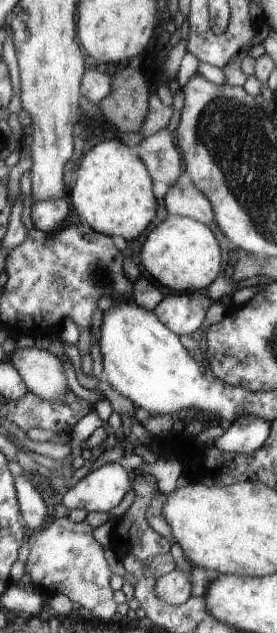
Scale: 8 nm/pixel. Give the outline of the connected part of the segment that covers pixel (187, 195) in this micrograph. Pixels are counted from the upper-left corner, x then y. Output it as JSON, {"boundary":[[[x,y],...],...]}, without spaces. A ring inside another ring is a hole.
{"boundary":[[[185,171],[175,181],[175,185],[169,187],[164,200],[166,209],[171,215],[187,216],[204,222],[205,225],[209,225],[209,229],[218,226],[211,202],[193,183],[191,175]]]}

